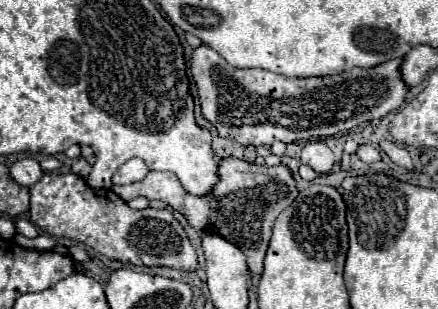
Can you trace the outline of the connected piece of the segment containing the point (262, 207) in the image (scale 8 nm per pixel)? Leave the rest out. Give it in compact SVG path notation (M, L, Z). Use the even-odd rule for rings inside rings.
M232 156L220 160L218 176L220 176L220 182L216 182L216 186L212 186L212 190L208 190L208 194L204 196L188 194L182 188L176 174L172 172L148 172L144 180L132 182L128 186L112 186L112 190L126 202L136 196L146 196L148 200L156 198L156 200L166 202L170 208L184 214L194 230L198 232L210 230L214 234L220 234L224 240L232 242L234 246L238 246L246 254L248 270L252 274L262 274L262 264L264 264L264 256L268 250L272 224L276 216L284 208L288 208L298 196L296 180L286 164L278 164L272 168L256 166L256 164L246 164L244 160L238 160ZM240 170L266 170L266 174L240 172Z

